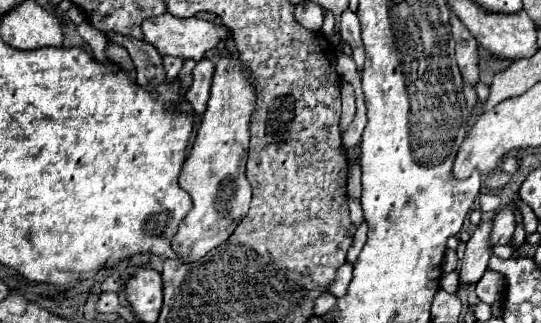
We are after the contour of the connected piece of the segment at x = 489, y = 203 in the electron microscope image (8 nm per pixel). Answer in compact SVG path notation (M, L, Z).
M480 193L478 195L478 205L480 205L483 212L495 212L500 209L500 197L490 197L490 195L484 195Z

